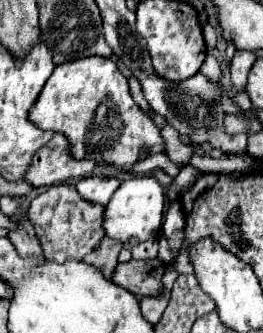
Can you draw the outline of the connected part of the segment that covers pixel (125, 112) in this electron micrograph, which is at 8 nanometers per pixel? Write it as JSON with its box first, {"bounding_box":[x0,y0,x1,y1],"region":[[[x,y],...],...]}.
{"bounding_box":[28,56,166,172],"region":[[[88,56],[72,62],[64,62],[54,68],[52,76],[44,84],[40,96],[36,98],[28,120],[42,130],[52,130],[64,134],[70,146],[70,154],[76,160],[94,160],[94,162],[108,162],[122,172],[132,172],[136,158],[140,154],[152,152],[166,152],[164,140],[160,136],[160,128],[154,124],[150,116],[146,116],[130,96],[128,80],[118,70],[116,62],[102,56]]]}

